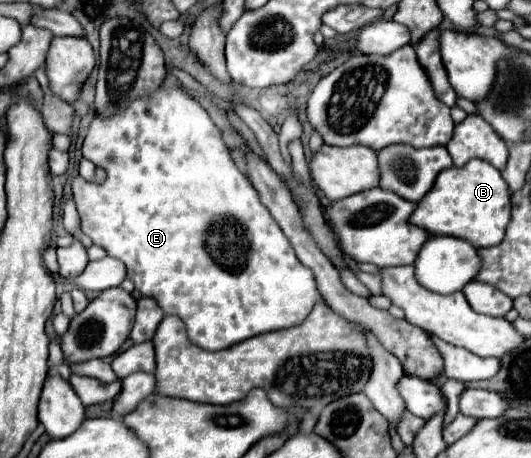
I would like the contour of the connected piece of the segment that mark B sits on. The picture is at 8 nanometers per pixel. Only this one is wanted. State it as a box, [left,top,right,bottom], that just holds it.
[411,160,511,248]

